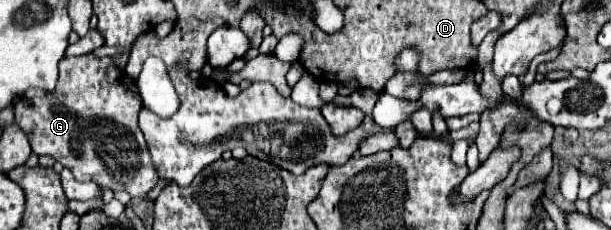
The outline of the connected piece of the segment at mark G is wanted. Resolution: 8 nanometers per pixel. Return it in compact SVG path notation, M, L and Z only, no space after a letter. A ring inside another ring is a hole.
M83 54L83 56L63 58L63 60L59 62L59 82L57 82L57 86L55 86L53 92L45 92L43 88L29 88L29 90L21 96L21 100L17 102L17 126L19 126L19 128L25 132L25 136L29 138L29 144L31 144L33 152L37 152L39 156L41 156L41 154L51 154L57 162L61 162L65 168L69 168L77 180L89 180L89 182L95 182L95 184L101 186L101 188L109 188L109 190L113 190L113 192L115 192L115 190L125 190L125 192L129 192L133 198L143 198L143 196L157 184L159 176L157 176L157 168L155 168L155 164L153 164L153 160L151 160L151 154L149 154L149 150L147 150L143 132L141 132L139 126L137 126L137 114L139 114L141 106L143 106L143 102L141 102L137 84L135 84L135 80L133 80L125 70L119 70L119 68L113 64L113 60L109 60L109 58L95 58L93 54Z

